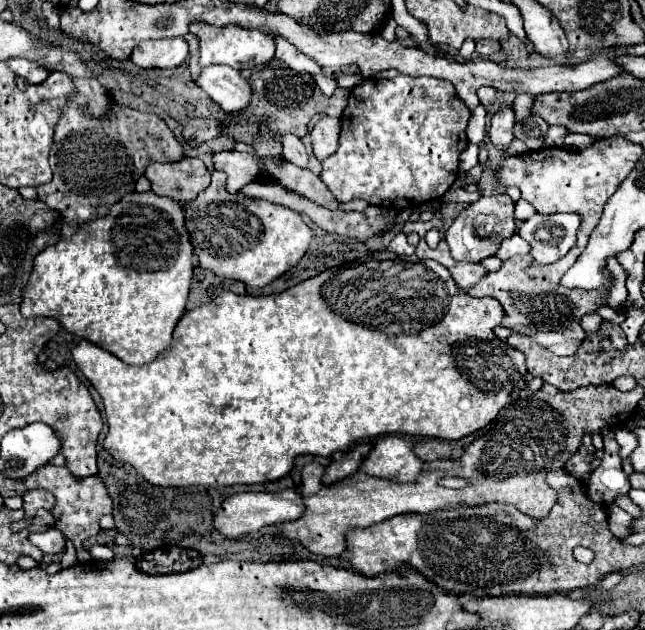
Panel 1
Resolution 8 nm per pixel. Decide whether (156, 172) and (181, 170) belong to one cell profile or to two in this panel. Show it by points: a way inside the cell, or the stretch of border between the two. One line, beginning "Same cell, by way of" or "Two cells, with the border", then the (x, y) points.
Same cell, by way of (169, 174)

